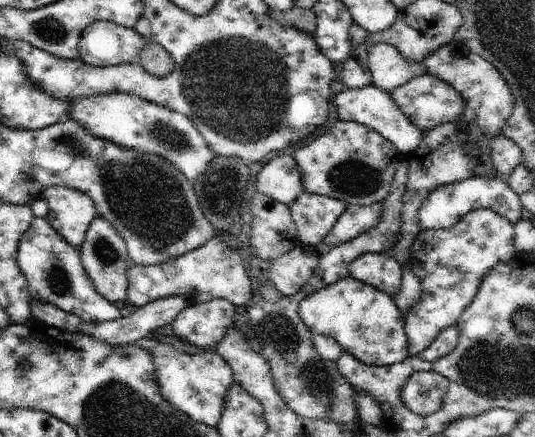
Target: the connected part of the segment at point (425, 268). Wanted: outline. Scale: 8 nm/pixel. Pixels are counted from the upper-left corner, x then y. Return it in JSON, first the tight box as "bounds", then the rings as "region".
{"bounds":[404,209,519,356],"region":[[[477,209],[466,214],[455,226],[448,229],[427,229],[421,231],[410,246],[409,263],[412,272],[418,276],[422,286],[422,298],[417,306],[404,313],[405,330],[408,338],[410,356],[419,356],[438,337],[438,334],[449,327],[456,327],[461,315],[474,301],[482,280],[494,266],[512,261],[519,256],[514,243],[515,226],[505,217],[494,213],[494,210]]]}

